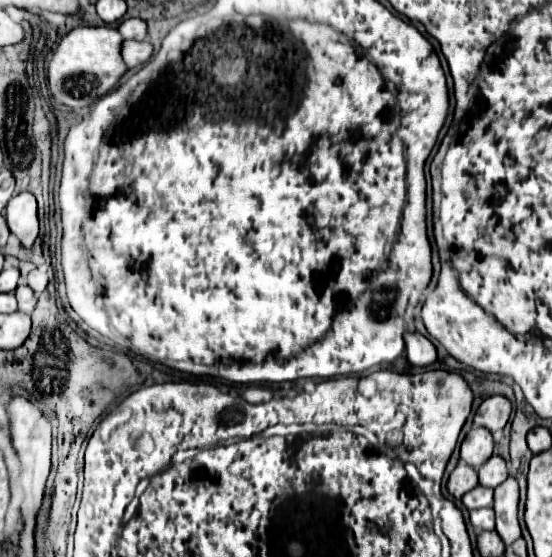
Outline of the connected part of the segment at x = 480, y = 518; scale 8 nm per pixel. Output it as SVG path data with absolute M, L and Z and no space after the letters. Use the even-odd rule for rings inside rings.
M472 510L470 512L470 522L476 530L494 530L494 510Z

